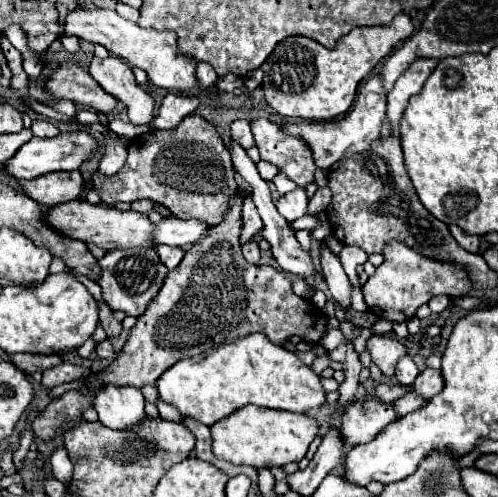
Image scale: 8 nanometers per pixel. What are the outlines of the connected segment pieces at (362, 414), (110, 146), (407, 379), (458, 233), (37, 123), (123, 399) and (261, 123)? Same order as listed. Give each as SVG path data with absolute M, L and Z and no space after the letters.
M372 392L364 400L356 400L346 408L340 422L344 442L364 444L370 442L384 426L394 422L398 416L392 404L382 404Z
M108 134L106 136L106 150L100 160L100 172L104 176L112 176L124 166L124 160L126 160L126 146L116 142L116 134Z
M404 356L404 358L398 362L396 378L398 378L398 382L400 382L400 384L410 386L410 384L416 380L416 376L418 376L418 374L420 374L420 372L418 372L418 368L416 368L416 364L412 362L412 358L410 358L410 356Z
M450 226L450 232L452 232L452 236L454 236L466 250L478 252L478 248L480 248L480 238L478 238L478 236L472 236L472 234L464 232L464 230L458 228L458 226Z
M32 120L32 132L40 138L52 138L60 134L58 126L50 120Z
M106 384L100 388L94 400L94 410L100 416L100 422L114 430L134 428L146 420L144 396L134 386L114 386Z
M254 120L252 134L262 160L274 164L296 186L306 186L314 180L316 164L310 148L298 138L284 132L282 124L270 120Z

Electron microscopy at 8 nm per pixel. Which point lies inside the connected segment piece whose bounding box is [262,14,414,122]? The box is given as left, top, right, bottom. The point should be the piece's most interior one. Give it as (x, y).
(302, 79)

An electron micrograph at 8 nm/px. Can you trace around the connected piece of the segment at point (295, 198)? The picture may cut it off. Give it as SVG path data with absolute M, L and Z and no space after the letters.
M296 188L296 190L292 190L292 192L284 194L284 196L280 196L276 208L278 208L278 212L280 212L288 222L292 222L292 220L304 216L306 210L308 210L306 190L304 190L304 188Z

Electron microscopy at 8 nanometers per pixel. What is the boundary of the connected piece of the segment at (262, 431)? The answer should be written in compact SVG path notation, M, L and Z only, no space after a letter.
M252 404L238 408L232 416L218 420L210 428L212 432L212 452L232 464L248 464L256 468L284 466L294 460L302 460L314 436L318 434L318 424L306 414L292 414L272 408L256 408Z

